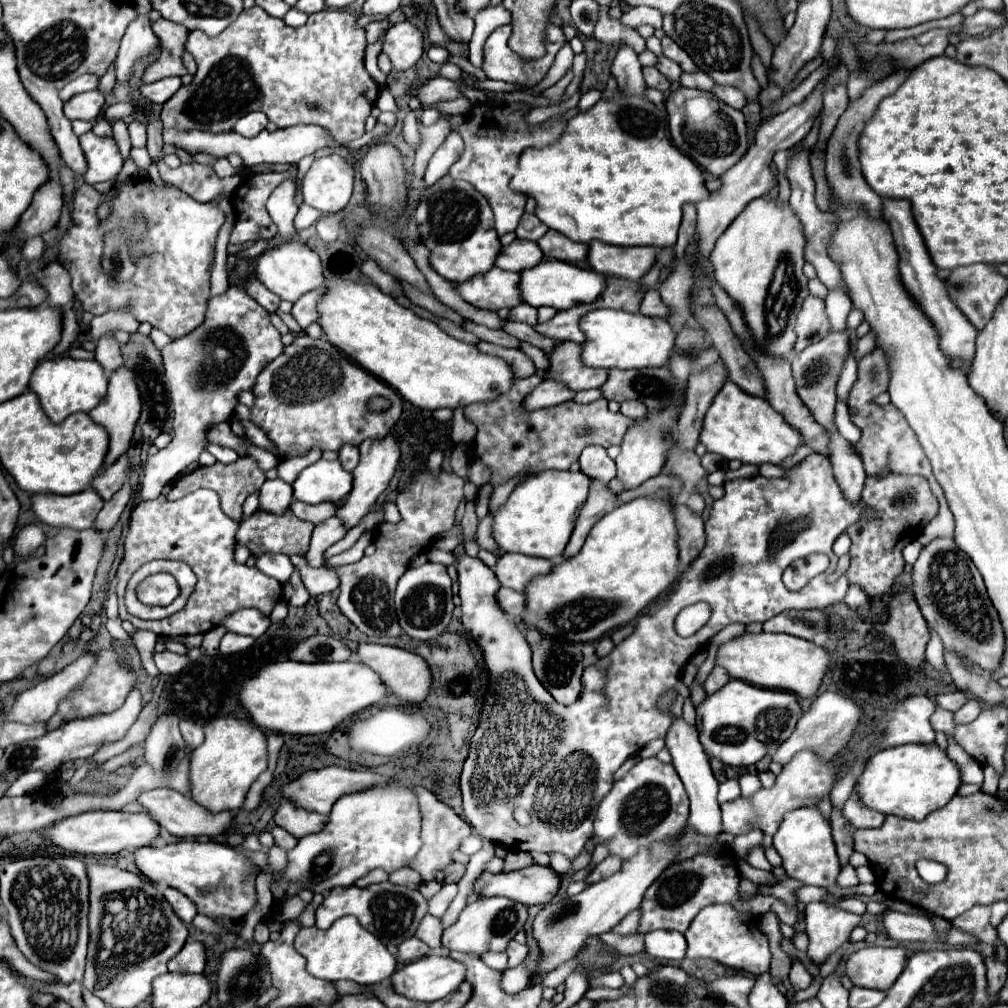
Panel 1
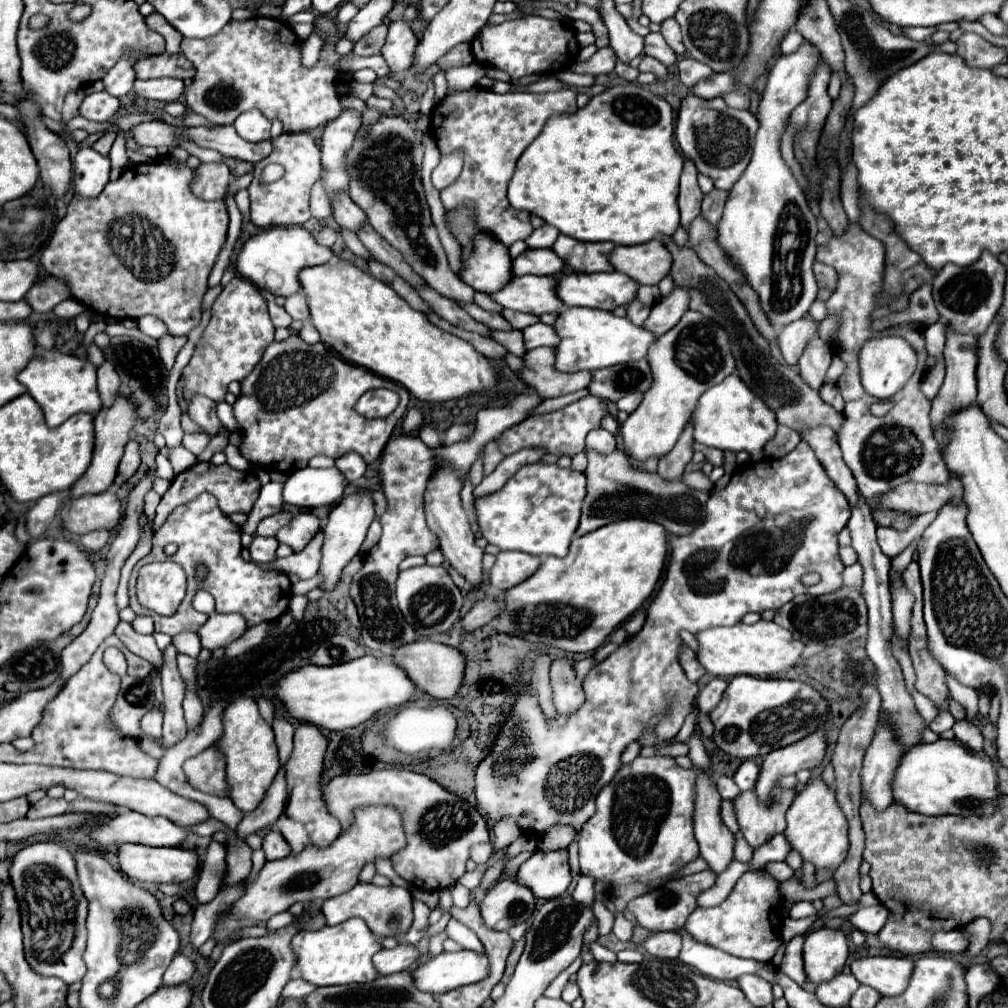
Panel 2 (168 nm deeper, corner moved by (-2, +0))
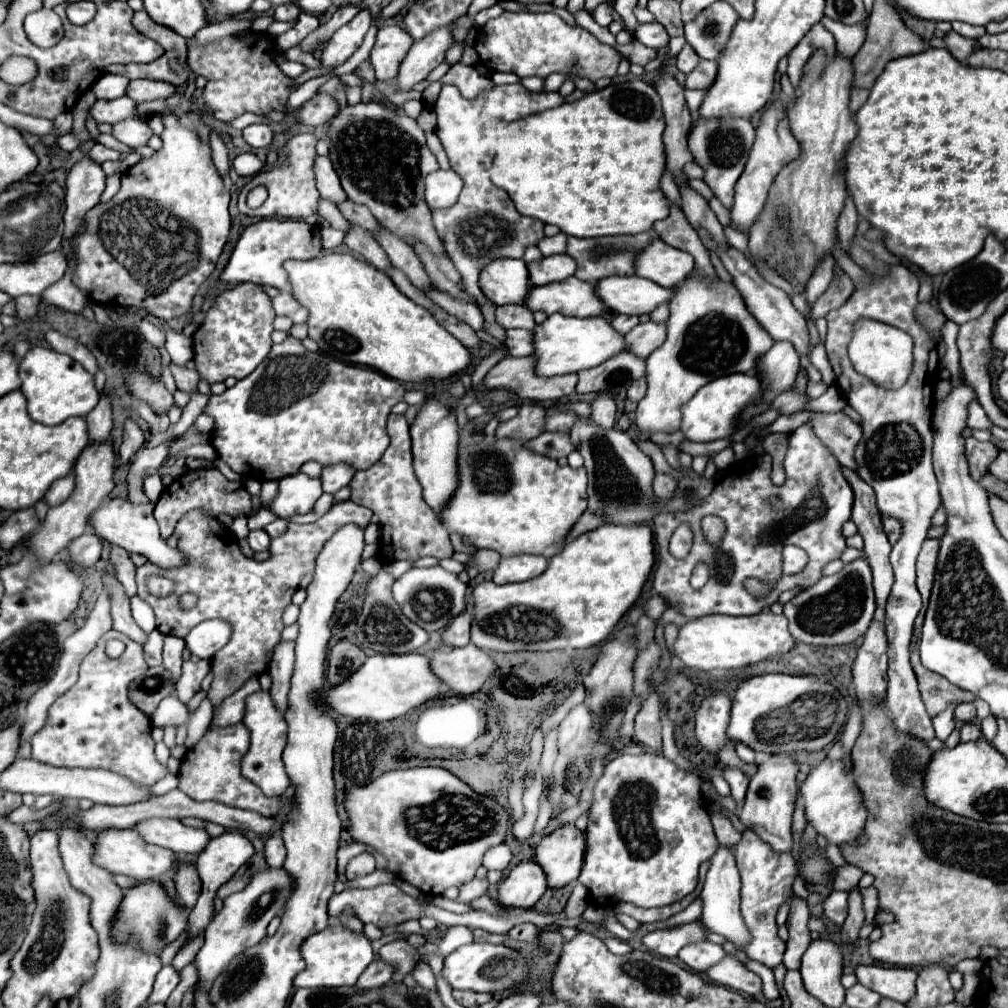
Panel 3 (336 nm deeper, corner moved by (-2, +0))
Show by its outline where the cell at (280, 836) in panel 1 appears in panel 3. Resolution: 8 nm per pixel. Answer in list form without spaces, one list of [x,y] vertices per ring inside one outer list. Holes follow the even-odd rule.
[[[274,834],[266,840],[264,844],[264,856],[266,856],[266,862],[270,866],[282,866],[284,858],[286,858],[286,848],[284,848],[284,842],[280,838],[280,834]]]

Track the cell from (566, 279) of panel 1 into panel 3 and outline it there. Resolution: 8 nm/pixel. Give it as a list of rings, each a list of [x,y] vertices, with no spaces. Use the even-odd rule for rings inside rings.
[[[608,276],[596,282],[594,292],[612,312],[620,314],[648,314],[662,300],[670,300],[674,290],[662,288],[652,280],[640,276]]]

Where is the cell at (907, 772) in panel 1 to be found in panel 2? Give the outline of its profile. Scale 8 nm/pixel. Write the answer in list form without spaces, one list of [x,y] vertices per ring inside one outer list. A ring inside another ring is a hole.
[[[938,740],[934,744],[920,742],[906,750],[892,782],[894,800],[902,802],[908,810],[928,816],[940,814],[992,814],[996,800],[1002,796],[998,790],[998,772],[988,754],[976,754],[960,740]]]

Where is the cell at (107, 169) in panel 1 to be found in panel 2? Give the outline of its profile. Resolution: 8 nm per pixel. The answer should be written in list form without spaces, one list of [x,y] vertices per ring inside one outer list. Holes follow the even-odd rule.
[[[82,148],[74,158],[74,196],[96,198],[108,184],[110,158],[94,152],[92,148]]]

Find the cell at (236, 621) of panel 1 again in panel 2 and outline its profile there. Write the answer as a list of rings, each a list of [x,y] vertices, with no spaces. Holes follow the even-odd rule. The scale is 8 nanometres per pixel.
[[[212,614],[204,626],[200,626],[198,636],[202,648],[216,650],[238,640],[246,632],[246,620],[240,614]]]

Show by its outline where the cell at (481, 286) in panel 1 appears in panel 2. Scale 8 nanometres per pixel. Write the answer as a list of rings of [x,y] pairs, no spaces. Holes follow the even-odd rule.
[[[514,276],[500,292],[490,294],[502,308],[528,314],[560,312],[564,302],[558,298],[558,280],[554,276]]]

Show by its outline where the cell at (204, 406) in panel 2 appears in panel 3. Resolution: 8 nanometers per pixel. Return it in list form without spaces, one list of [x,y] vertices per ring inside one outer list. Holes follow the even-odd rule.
[[[170,364],[170,370],[172,370],[172,376],[176,380],[176,386],[178,390],[182,392],[188,392],[190,396],[192,394],[198,394],[198,372],[196,370],[188,370],[188,368],[178,368],[174,364]]]

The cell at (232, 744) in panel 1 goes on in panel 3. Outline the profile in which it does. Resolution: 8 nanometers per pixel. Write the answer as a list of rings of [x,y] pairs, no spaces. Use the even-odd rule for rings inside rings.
[[[254,692],[246,698],[246,710],[244,710],[242,724],[250,730],[250,748],[246,756],[242,758],[242,776],[254,782],[268,798],[280,796],[290,786],[290,780],[282,764],[282,750],[286,746],[286,722],[274,710],[274,702],[268,692]]]

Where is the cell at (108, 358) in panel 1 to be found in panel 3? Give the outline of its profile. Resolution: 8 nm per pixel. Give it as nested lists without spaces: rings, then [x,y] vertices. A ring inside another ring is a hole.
[[[106,390],[100,392],[98,406],[86,416],[88,422],[88,434],[90,442],[102,442],[108,440],[112,430],[112,398]]]

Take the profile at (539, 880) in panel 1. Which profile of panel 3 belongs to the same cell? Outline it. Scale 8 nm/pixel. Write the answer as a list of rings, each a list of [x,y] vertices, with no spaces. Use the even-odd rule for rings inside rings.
[[[564,826],[538,840],[534,862],[544,870],[548,888],[564,888],[578,878],[584,852],[584,834],[576,826]]]

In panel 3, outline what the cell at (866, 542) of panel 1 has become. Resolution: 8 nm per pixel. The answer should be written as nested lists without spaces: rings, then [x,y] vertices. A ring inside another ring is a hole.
[[[966,438],[966,460],[970,468],[972,480],[980,482],[980,478],[988,472],[988,466],[998,456],[998,450],[992,442],[978,442],[976,438]]]

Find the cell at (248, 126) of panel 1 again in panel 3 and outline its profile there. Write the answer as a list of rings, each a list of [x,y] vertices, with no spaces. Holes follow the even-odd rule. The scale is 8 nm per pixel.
[[[250,124],[244,130],[244,140],[252,148],[268,148],[272,146],[272,128],[268,124]]]

